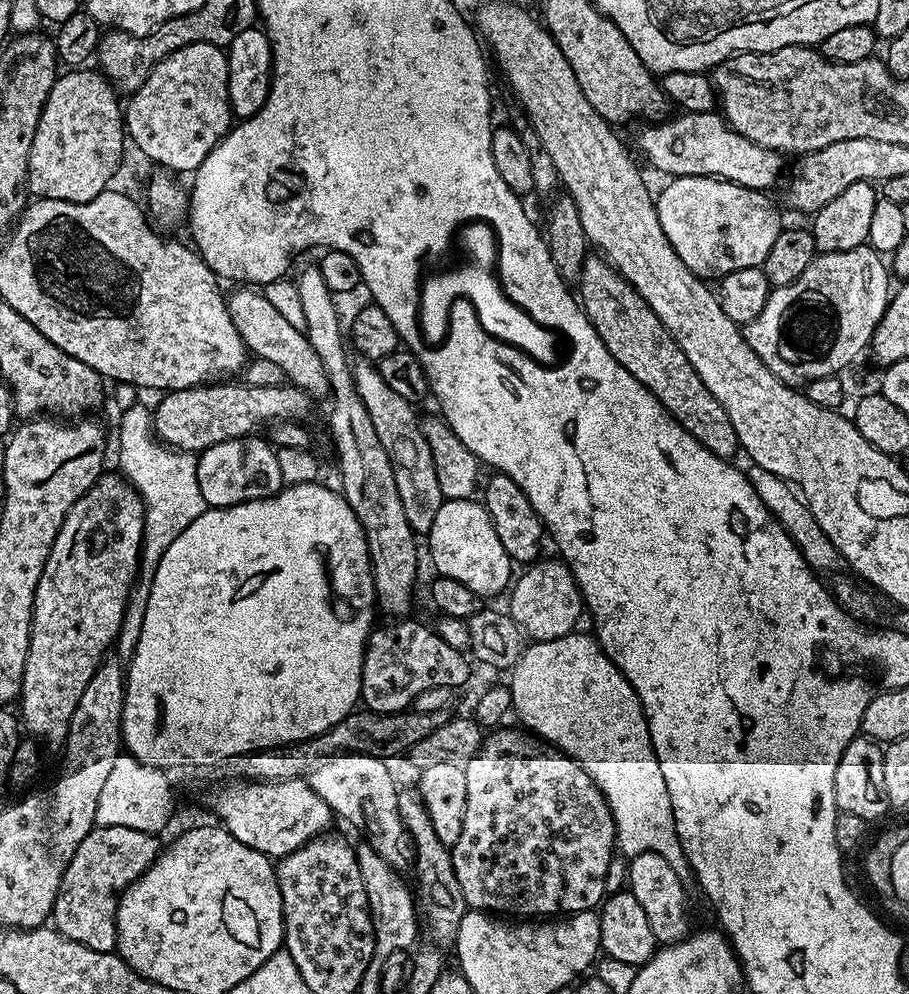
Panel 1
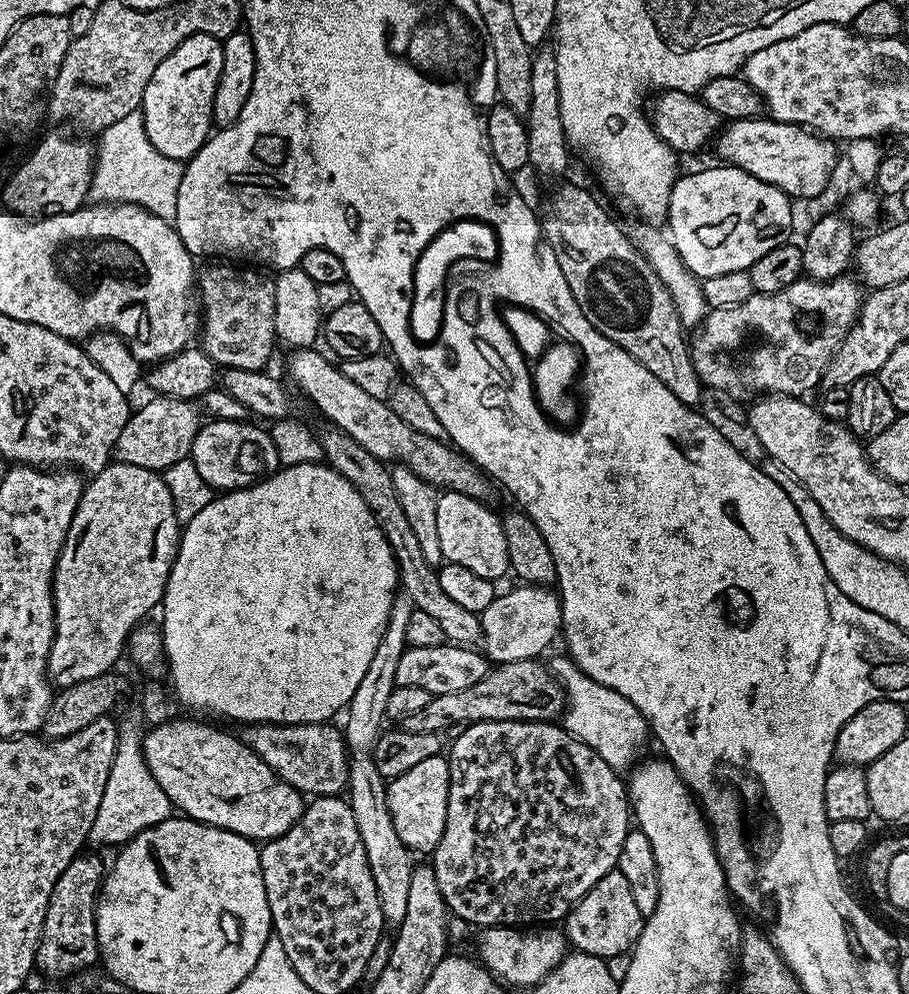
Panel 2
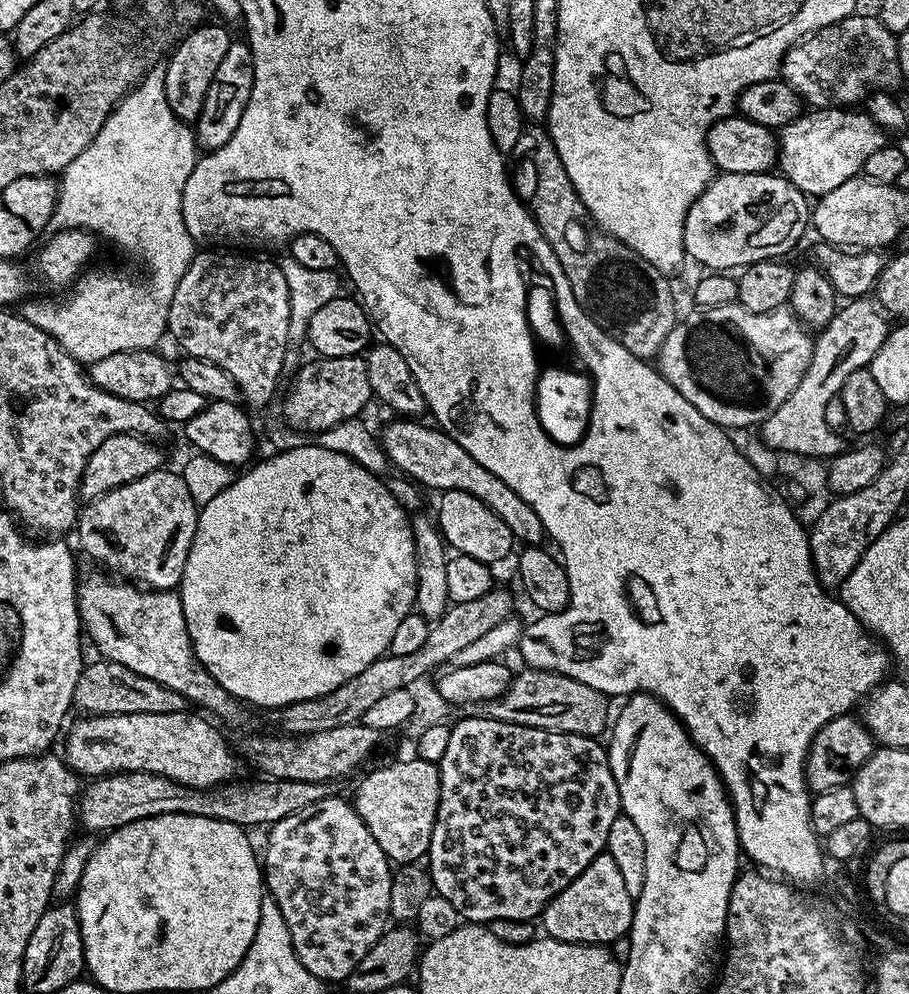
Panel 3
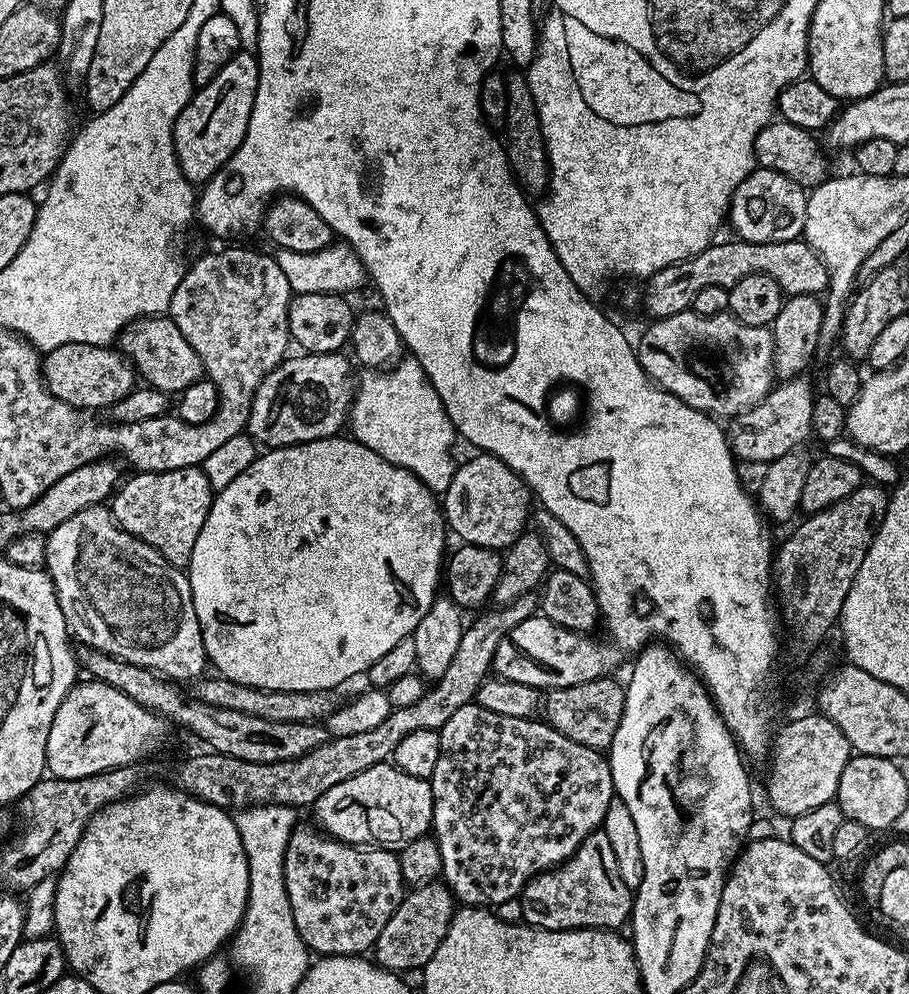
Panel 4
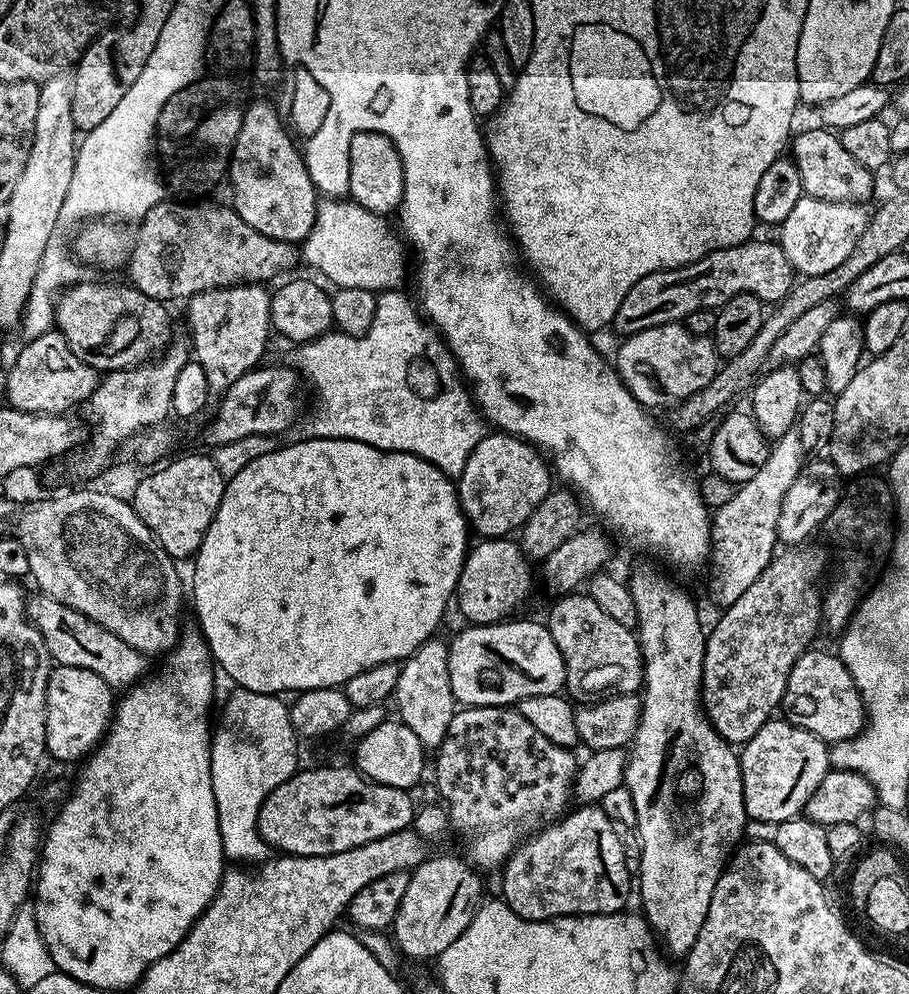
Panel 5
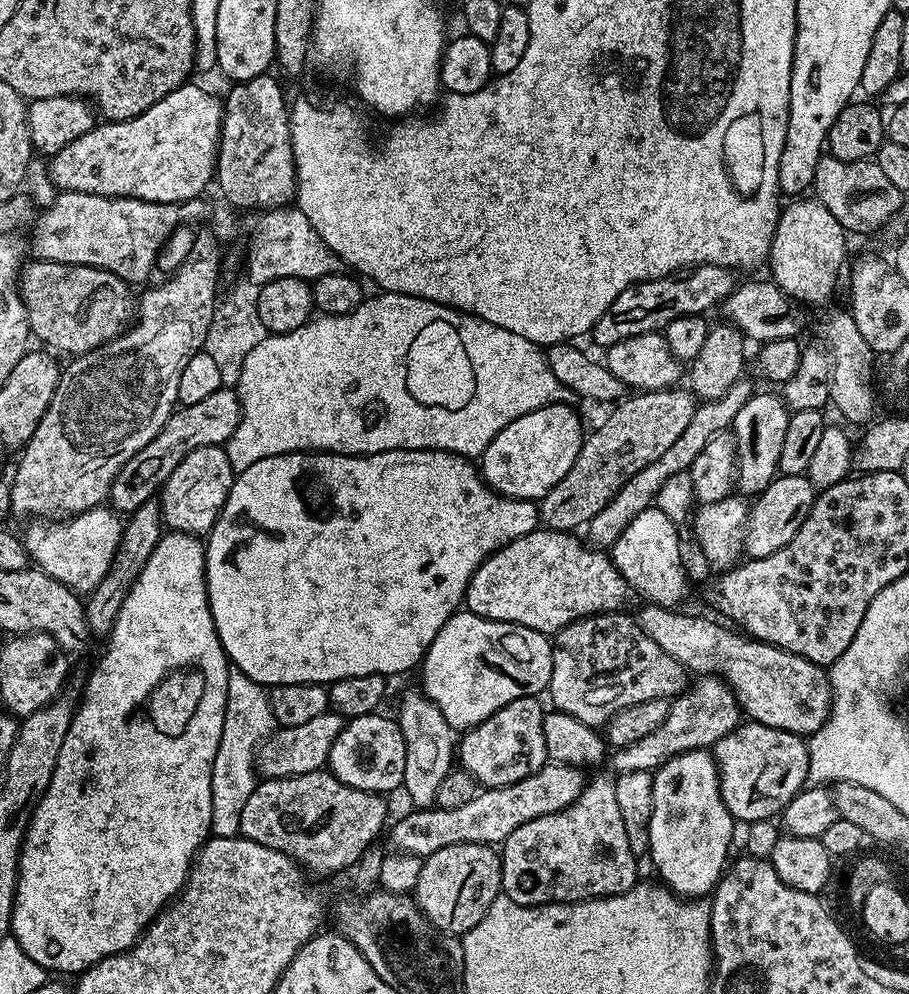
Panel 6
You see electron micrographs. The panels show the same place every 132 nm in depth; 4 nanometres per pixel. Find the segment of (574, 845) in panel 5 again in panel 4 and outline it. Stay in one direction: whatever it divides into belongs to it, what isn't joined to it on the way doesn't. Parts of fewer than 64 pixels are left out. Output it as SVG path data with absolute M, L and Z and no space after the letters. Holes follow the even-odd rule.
M602 830L591 832L580 843L578 850L569 860L552 868L549 872L540 872L524 888L518 897L523 923L537 929L574 930L575 928L595 928L597 930L620 930L629 923L632 915L633 889L622 882L622 874L618 874L618 861L614 858L614 850L610 846L610 838Z

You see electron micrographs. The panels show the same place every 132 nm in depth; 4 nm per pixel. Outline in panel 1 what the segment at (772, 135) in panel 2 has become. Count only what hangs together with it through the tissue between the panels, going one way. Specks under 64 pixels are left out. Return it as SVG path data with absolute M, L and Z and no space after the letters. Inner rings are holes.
M686 112L676 114L673 120L661 119L652 122L649 128L640 132L640 152L660 172L669 172L669 177L677 176L715 176L717 180L728 180L732 184L740 184L743 188L754 188L757 190L769 190L776 184L784 164L781 153L758 146L758 142L750 142L742 134L735 132L724 119L723 115L711 112Z

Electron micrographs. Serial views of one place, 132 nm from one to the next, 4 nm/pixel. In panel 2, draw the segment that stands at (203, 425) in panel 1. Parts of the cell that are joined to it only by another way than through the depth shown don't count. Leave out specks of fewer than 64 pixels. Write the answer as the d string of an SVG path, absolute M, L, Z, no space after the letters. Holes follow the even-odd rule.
M157 395L151 399L129 415L126 426L122 426L122 434L118 434L114 456L121 464L142 466L151 472L163 473L165 468L174 466L174 462L191 457L194 438L202 423L202 412L191 400Z

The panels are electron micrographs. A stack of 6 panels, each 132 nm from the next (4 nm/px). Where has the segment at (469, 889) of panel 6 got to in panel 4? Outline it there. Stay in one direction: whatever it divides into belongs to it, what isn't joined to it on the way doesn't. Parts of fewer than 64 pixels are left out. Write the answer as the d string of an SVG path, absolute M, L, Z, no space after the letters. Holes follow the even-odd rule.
M443 883L423 884L421 888L413 888L401 900L398 910L390 914L390 922L378 934L374 949L375 963L387 972L409 974L423 969L425 964L434 958L434 950L446 938L446 930L452 921L454 897ZM376 955L376 956L375 956Z

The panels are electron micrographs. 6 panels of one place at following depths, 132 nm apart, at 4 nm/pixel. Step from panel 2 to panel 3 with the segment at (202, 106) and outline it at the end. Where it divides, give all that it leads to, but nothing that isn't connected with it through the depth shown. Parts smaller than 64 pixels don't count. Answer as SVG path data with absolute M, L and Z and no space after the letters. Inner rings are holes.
M201 23L199 28L193 28L179 41L180 44L172 52L168 64L163 67L166 82L166 102L170 102L170 110L178 119L185 122L195 122L202 106L206 102L206 94L214 82L214 74L218 74L218 66L222 58L226 58L226 50L234 43L234 36L227 32L225 25Z

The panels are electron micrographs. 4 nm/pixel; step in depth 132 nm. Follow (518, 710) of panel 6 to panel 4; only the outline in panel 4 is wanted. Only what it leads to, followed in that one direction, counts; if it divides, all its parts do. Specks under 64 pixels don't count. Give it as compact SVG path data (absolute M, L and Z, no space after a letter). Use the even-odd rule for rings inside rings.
M475 702L462 706L457 710L450 722L439 728L440 753L438 766L434 766L434 774L430 781L432 786L432 827L434 838L438 842L438 850L442 854L442 880L449 892L461 905L474 908L491 909L492 904L508 904L517 899L520 893L540 872L549 872L552 868L569 860L578 850L578 846L591 832L597 831L606 818L606 810L614 799L612 771L608 765L607 755L603 751L582 746L570 738L566 738L558 730L554 730L540 718L506 718L506 714L494 714L494 710L486 710Z

